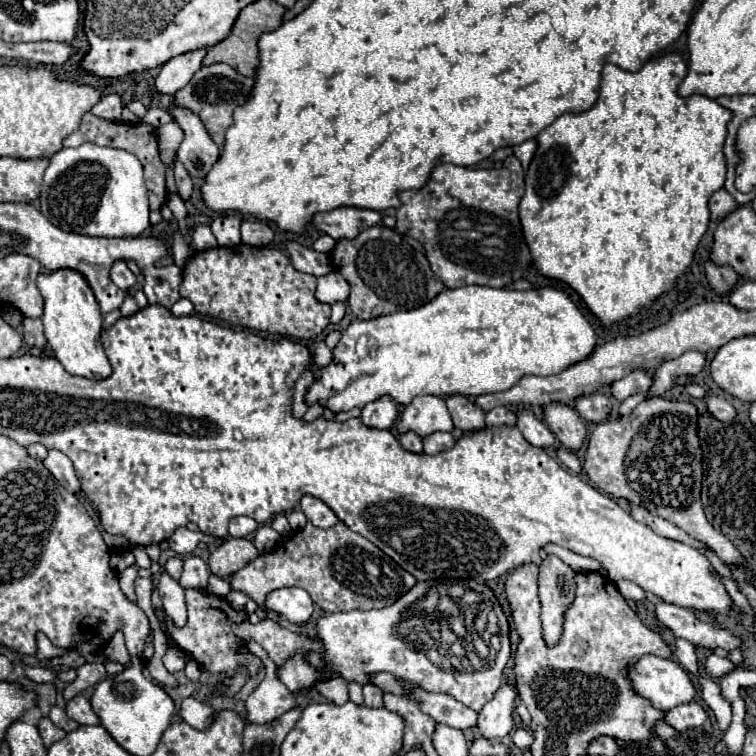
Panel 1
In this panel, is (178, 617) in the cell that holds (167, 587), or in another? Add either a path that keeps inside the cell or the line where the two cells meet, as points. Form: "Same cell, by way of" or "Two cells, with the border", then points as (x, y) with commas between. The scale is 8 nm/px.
Same cell, by way of (175, 602)

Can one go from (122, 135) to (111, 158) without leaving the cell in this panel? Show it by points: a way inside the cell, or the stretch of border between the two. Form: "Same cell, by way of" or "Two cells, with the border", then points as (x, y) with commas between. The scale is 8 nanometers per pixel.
Two cells, with the border (63, 148), (76, 148), (84, 143), (95, 143), (102, 147), (123, 149), (135, 155), (140, 160), (140, 163), (142, 163), (149, 208), (151, 210)

